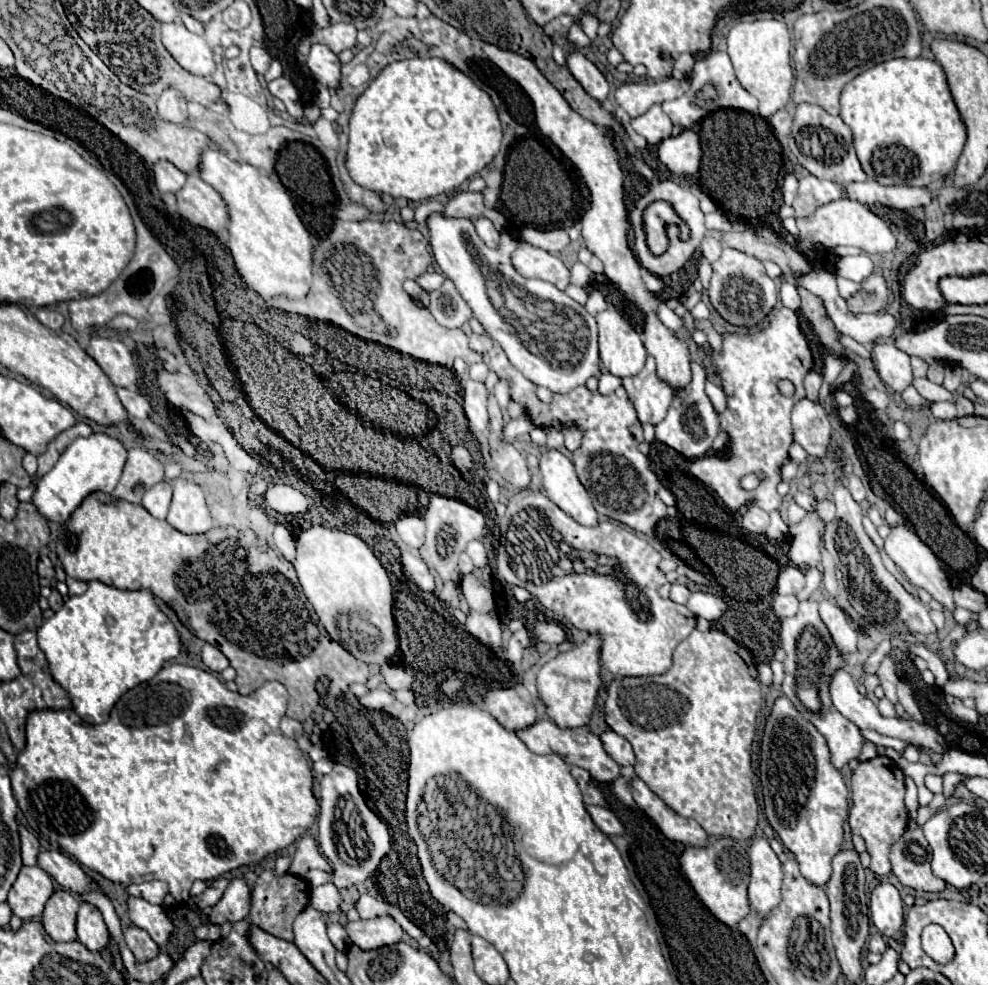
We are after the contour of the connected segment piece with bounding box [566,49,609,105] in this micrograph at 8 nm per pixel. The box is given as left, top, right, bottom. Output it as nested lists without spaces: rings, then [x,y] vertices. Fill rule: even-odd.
[[[574,49],[566,58],[566,65],[571,71],[571,75],[581,83],[581,87],[597,101],[597,103],[605,103],[607,95],[609,95],[609,83],[603,77],[603,73],[585,59],[584,54],[579,49]]]

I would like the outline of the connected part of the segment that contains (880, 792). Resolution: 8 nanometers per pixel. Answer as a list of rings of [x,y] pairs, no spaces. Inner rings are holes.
[[[877,755],[869,761],[861,761],[857,769],[851,773],[851,791],[853,803],[849,811],[849,825],[855,835],[861,835],[867,843],[867,851],[871,853],[869,869],[875,875],[887,875],[891,871],[889,849],[899,837],[905,833],[909,823],[909,813],[905,807],[905,783],[903,771],[897,763],[885,755]]]

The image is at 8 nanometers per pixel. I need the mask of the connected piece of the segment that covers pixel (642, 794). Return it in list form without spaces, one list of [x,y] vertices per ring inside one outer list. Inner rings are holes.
[[[633,777],[629,781],[629,789],[633,793],[637,807],[655,821],[655,825],[661,829],[663,835],[667,835],[667,839],[679,841],[683,845],[693,845],[693,847],[707,845],[707,833],[703,831],[703,827],[699,827],[699,823],[695,823],[695,819],[685,819],[685,817],[677,815],[639,777]]]

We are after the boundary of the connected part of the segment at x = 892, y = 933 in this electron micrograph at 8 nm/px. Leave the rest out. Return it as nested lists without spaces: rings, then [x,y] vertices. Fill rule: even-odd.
[[[879,883],[871,891],[869,913],[875,927],[893,941],[901,941],[901,925],[903,925],[903,901],[891,883]]]

